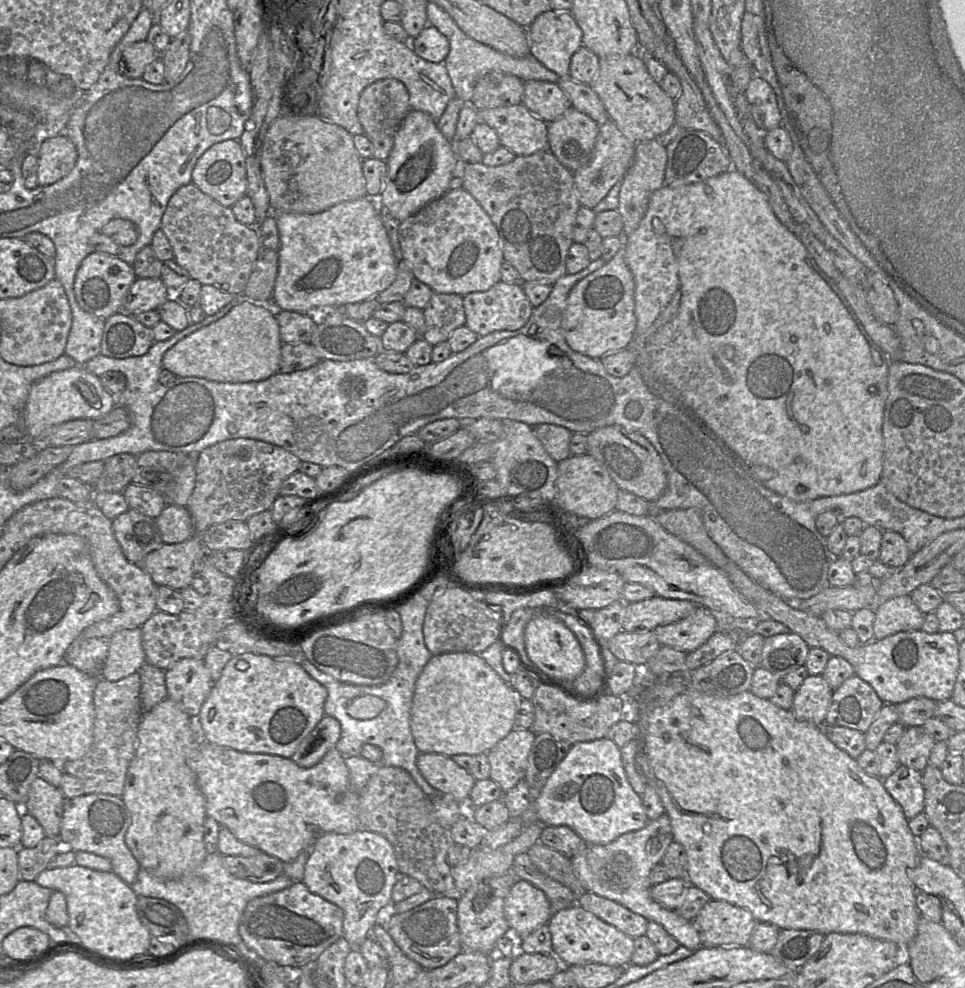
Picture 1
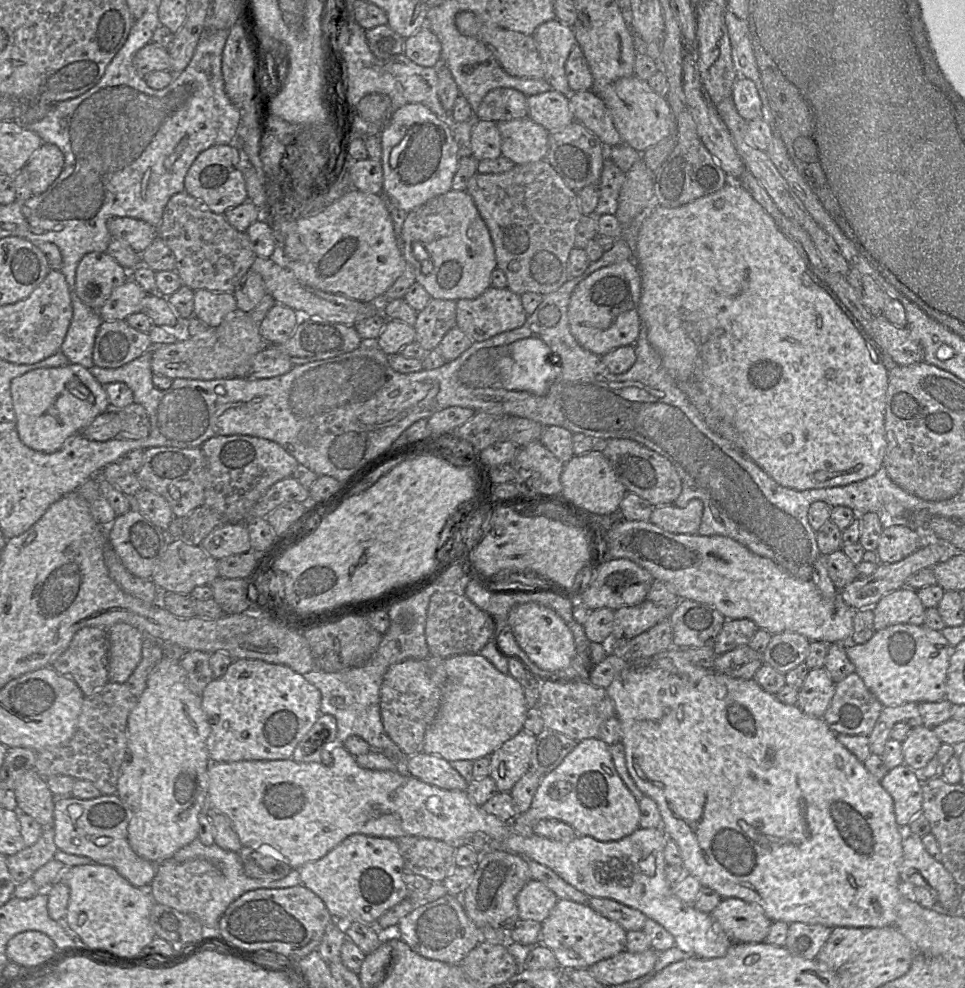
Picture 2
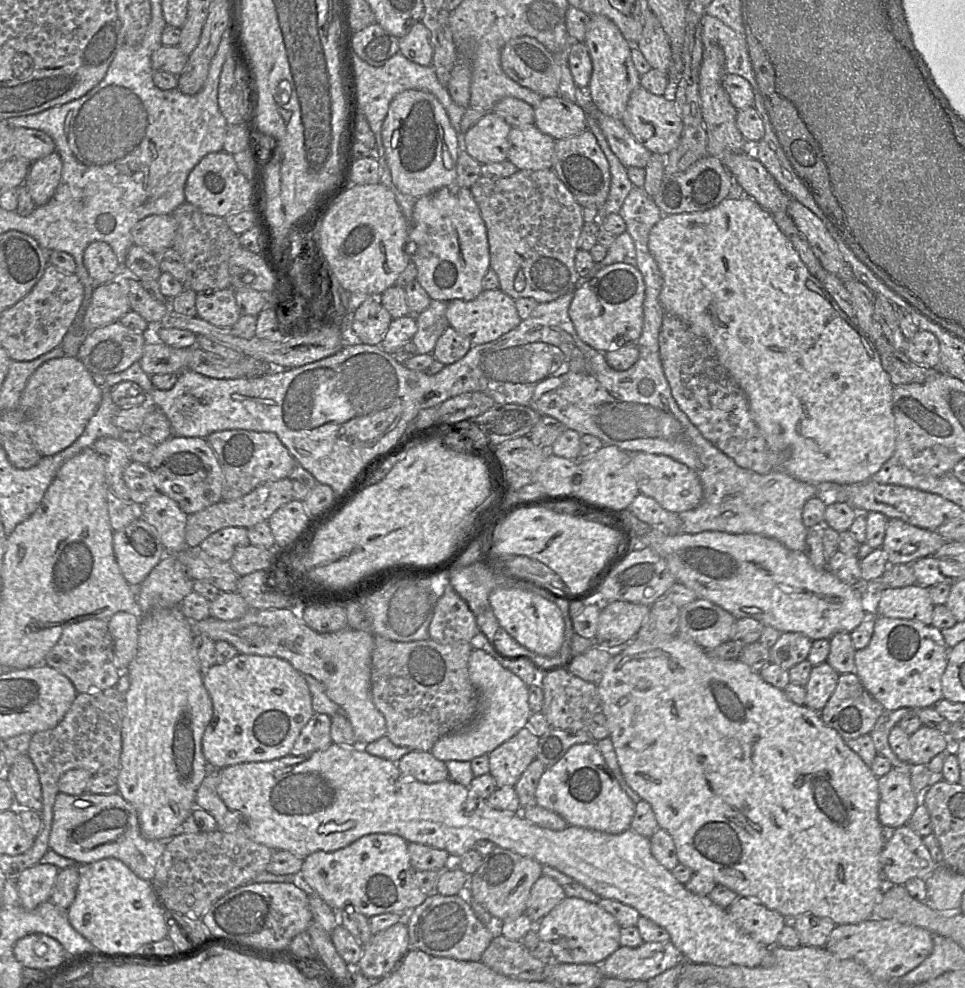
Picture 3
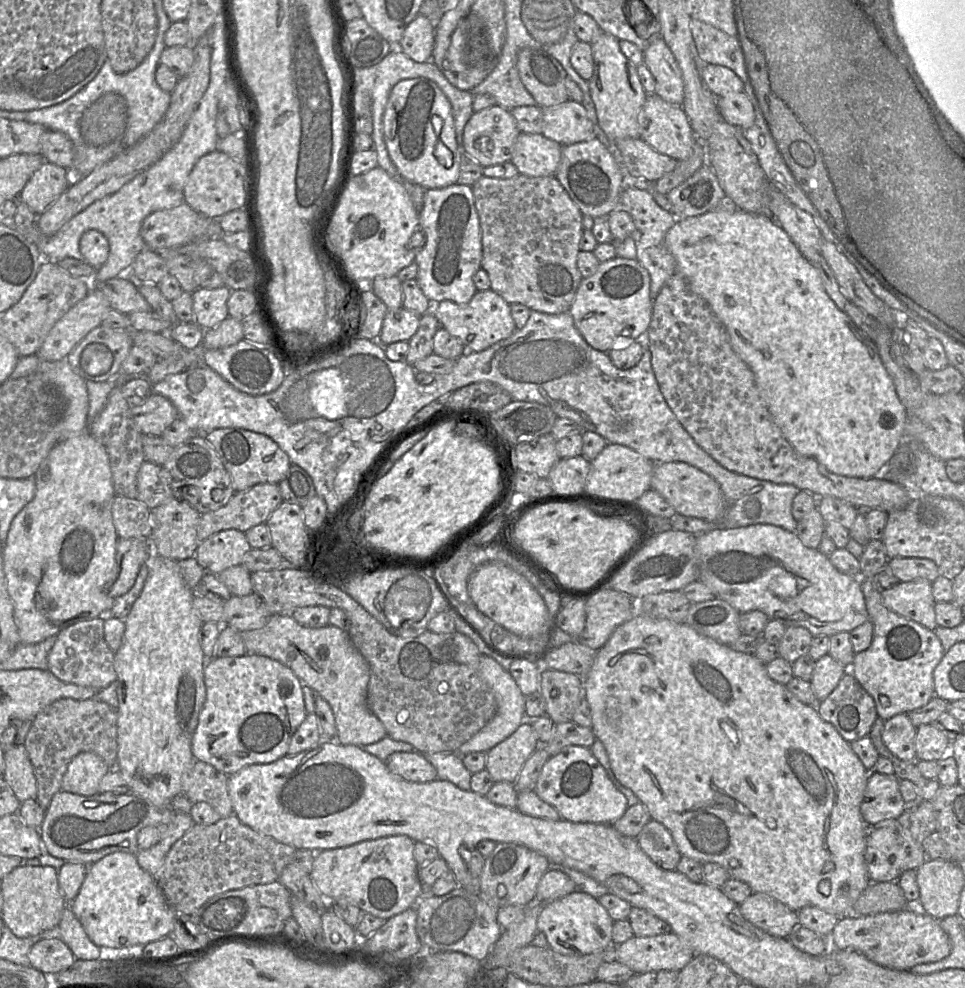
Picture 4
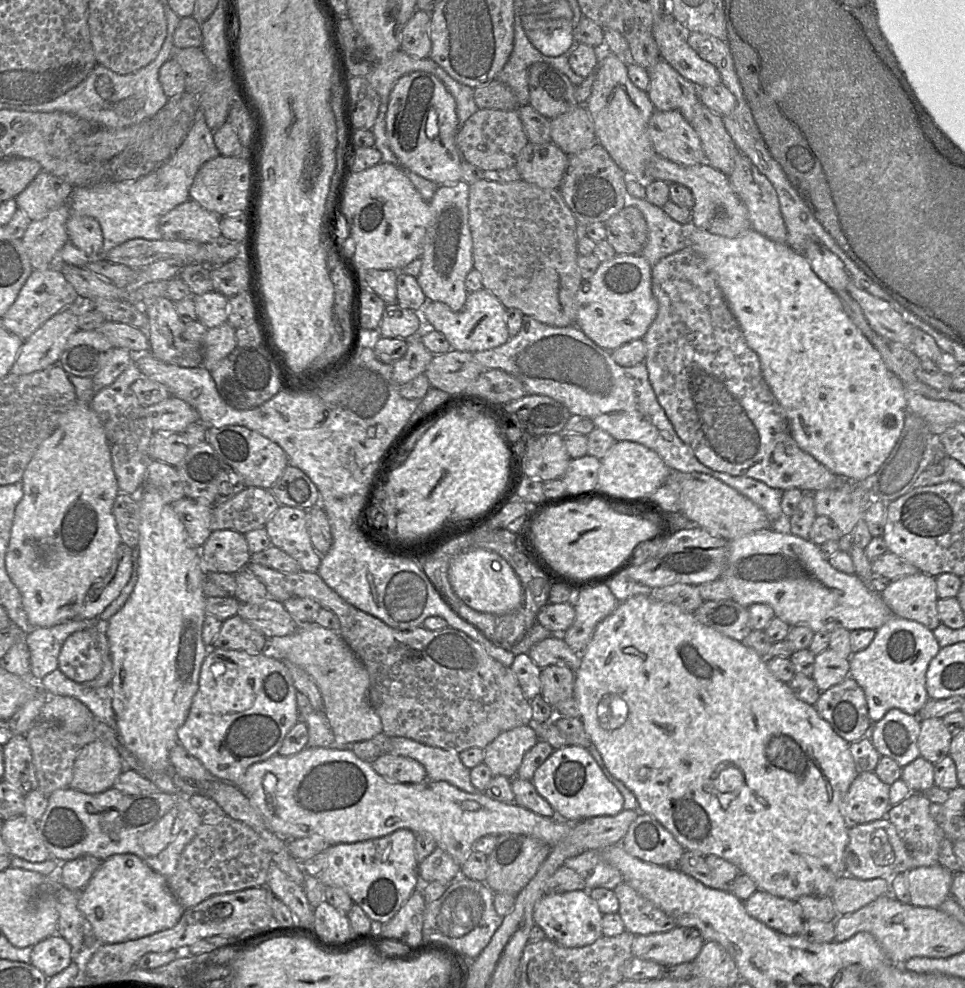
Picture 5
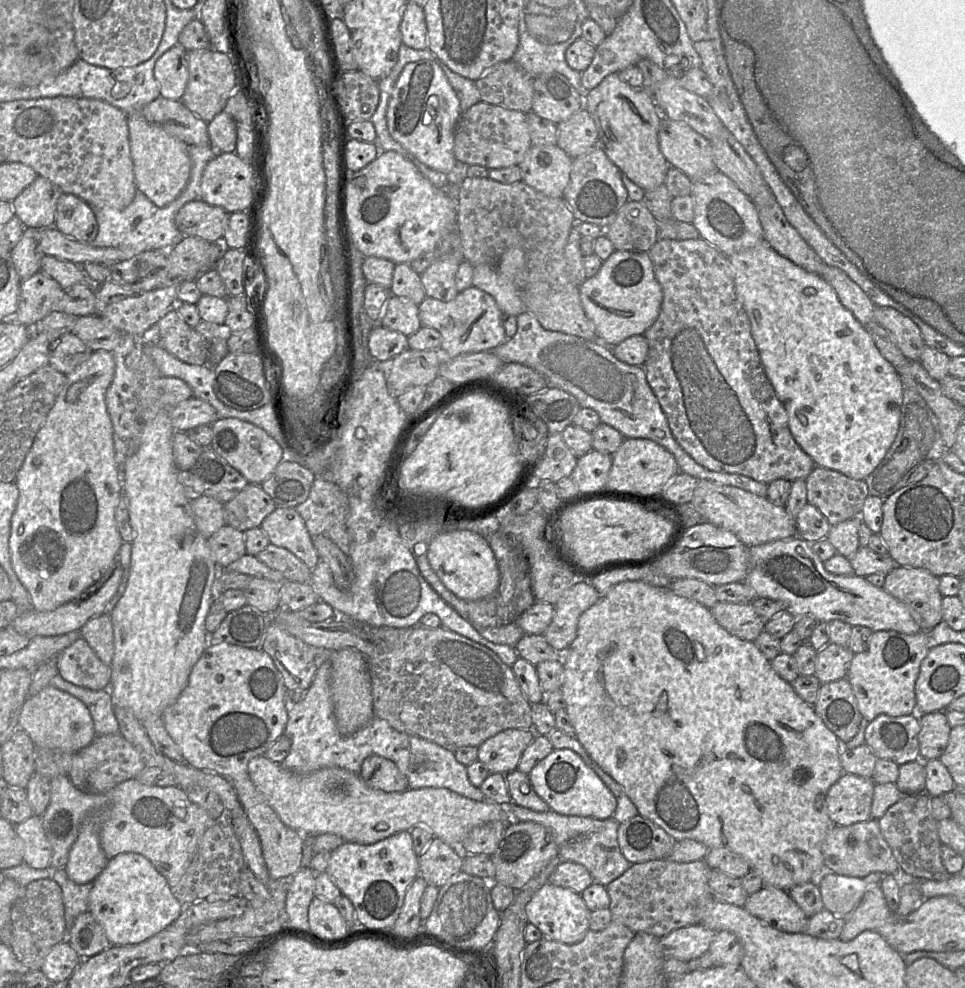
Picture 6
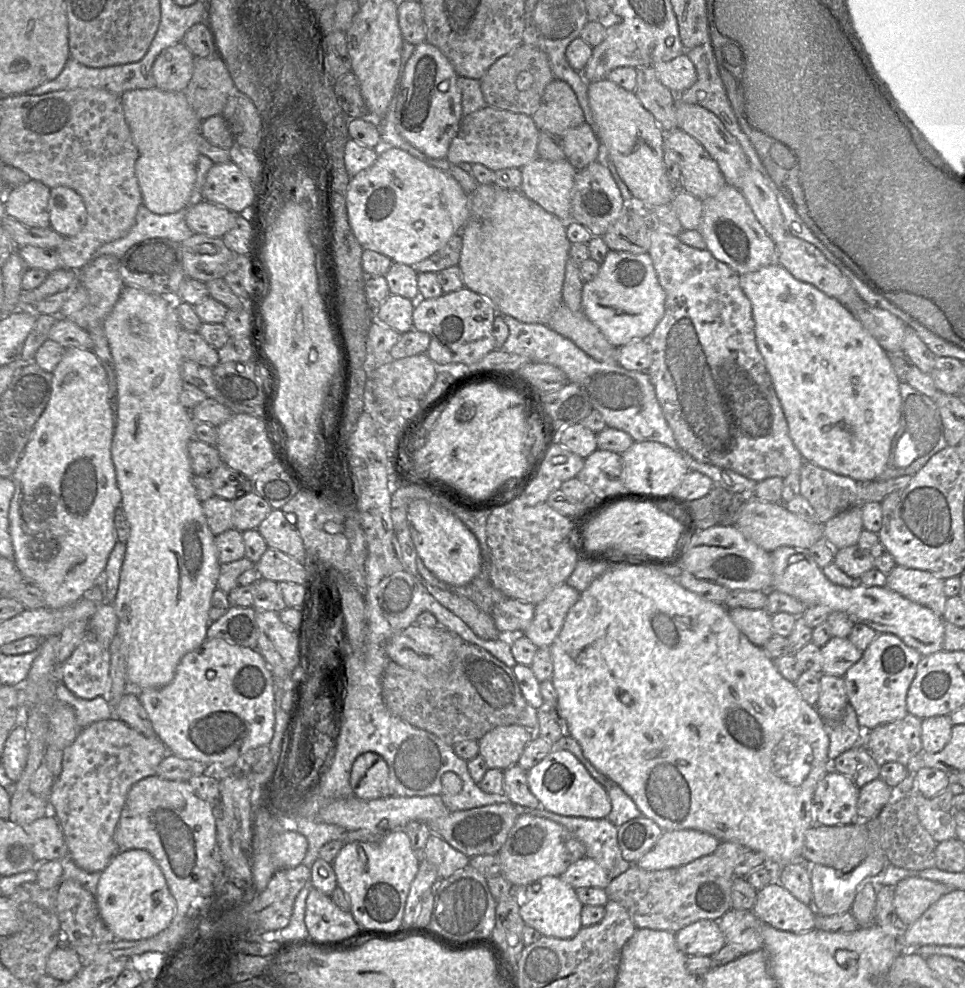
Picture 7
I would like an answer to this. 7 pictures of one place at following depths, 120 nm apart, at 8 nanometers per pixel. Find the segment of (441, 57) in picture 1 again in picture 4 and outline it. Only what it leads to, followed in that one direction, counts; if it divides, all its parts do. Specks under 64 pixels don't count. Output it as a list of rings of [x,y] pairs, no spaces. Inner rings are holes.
[[[418,14],[405,28],[399,41],[403,52],[412,60],[423,63],[432,60],[435,28],[423,14]]]

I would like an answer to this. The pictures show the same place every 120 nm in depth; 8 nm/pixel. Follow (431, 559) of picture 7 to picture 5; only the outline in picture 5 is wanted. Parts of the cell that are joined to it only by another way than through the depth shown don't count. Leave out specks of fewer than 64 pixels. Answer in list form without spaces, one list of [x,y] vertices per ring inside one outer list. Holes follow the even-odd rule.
[[[475,549],[454,557],[448,570],[455,594],[476,611],[504,615],[516,610],[522,601],[522,585],[513,568],[497,553]]]

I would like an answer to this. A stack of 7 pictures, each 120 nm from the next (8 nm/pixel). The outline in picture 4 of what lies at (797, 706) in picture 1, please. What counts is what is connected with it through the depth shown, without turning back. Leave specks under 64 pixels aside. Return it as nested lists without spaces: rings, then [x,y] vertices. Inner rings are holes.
[[[829,654],[815,661],[810,682],[817,703],[823,701],[837,687],[842,676],[848,671]]]

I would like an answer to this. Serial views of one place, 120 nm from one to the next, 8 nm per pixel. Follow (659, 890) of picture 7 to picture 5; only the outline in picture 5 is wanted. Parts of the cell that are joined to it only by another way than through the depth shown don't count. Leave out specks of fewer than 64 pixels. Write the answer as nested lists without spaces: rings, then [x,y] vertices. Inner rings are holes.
[[[624,881],[613,891],[619,901],[618,913],[625,929],[635,936],[667,932],[677,927],[670,916]]]

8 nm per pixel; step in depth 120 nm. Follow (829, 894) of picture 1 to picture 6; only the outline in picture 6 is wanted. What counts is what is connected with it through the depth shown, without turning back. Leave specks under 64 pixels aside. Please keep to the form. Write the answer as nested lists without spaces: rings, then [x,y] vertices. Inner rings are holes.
[[[625,581],[615,585],[604,596],[601,596],[596,604],[587,609],[580,616],[576,638],[570,647],[563,653],[562,663],[564,668],[564,680],[561,686],[561,692],[566,704],[565,710],[575,729],[576,738],[582,744],[588,755],[601,767],[601,769],[624,788],[625,793],[637,807],[638,814],[650,819],[657,826],[661,827],[676,842],[684,839],[692,839],[703,843],[709,849],[725,848],[741,855],[749,862],[751,870],[757,872],[761,876],[764,887],[774,887],[789,891],[797,885],[810,882],[812,879],[819,877],[826,871],[824,869],[821,844],[827,833],[835,824],[828,815],[825,798],[829,788],[844,773],[840,762],[842,742],[826,727],[820,716],[814,711],[814,707],[799,697],[792,688],[791,683],[782,679],[775,672],[770,661],[765,658],[754,642],[743,640],[729,633],[717,623],[710,608],[704,607],[694,600],[676,595],[669,587],[651,586],[641,581]]]

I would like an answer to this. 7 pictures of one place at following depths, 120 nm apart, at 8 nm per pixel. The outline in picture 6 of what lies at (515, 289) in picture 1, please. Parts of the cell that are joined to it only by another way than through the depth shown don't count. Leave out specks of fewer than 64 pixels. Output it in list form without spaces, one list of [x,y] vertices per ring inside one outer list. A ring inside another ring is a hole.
[[[471,286],[449,302],[426,297],[418,305],[422,326],[437,330],[442,336],[440,352],[444,359],[454,359],[461,354],[492,351],[505,339],[502,311],[488,293]]]

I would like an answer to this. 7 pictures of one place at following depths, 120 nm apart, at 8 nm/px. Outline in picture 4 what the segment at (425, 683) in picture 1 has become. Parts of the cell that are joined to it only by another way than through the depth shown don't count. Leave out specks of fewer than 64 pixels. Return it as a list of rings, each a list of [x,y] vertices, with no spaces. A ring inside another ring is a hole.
[[[488,655],[480,656],[480,675],[485,683],[494,693],[497,712],[495,716],[473,737],[460,746],[456,752],[460,756],[471,752],[488,752],[498,743],[509,737],[527,719],[525,710],[525,698],[519,686],[511,676],[496,660]]]

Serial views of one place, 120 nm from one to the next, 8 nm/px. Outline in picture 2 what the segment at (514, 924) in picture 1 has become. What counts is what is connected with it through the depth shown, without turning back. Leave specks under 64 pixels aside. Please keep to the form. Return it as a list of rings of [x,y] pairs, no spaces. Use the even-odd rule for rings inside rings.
[[[531,879],[516,898],[520,922],[543,922],[558,901],[557,896],[542,882]]]

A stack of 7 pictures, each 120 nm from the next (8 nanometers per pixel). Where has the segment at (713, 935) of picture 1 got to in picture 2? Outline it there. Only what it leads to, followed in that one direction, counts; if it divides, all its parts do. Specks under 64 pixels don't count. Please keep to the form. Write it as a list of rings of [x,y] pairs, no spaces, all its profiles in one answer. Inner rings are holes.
[[[722,898],[710,915],[732,943],[764,942],[772,923],[760,908],[739,898]]]

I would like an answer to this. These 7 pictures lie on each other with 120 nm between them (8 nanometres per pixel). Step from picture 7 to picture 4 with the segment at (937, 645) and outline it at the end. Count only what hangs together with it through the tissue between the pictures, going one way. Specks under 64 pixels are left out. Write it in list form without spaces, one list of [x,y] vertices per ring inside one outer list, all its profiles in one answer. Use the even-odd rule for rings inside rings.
[[[754,524],[745,527],[732,529],[716,529],[701,533],[696,536],[695,554],[698,566],[698,579],[709,587],[716,598],[720,598],[729,603],[739,613],[759,610],[765,613],[769,620],[779,620],[788,626],[804,627],[814,637],[819,635],[832,636],[840,632],[851,632],[869,620],[866,602],[861,588],[859,578],[854,578],[839,572],[830,562],[830,559],[822,554],[819,549],[808,548],[803,545],[796,532],[787,531],[781,527],[771,524]]]

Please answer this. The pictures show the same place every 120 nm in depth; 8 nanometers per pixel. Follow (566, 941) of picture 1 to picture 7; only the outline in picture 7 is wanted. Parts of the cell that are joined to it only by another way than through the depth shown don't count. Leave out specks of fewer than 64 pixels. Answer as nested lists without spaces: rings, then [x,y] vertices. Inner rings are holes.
[[[544,876],[526,887],[516,888],[522,890],[521,918],[526,925],[533,927],[543,936],[568,939],[574,937],[582,928],[583,904],[579,900],[575,888],[559,876]]]

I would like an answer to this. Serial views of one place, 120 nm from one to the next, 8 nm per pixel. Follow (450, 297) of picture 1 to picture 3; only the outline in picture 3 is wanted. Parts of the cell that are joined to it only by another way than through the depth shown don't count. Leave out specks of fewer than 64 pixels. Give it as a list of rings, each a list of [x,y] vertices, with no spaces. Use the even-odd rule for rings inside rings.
[[[432,300],[424,311],[415,315],[418,330],[412,342],[418,354],[432,354],[438,338],[450,326],[446,309],[447,302]]]

